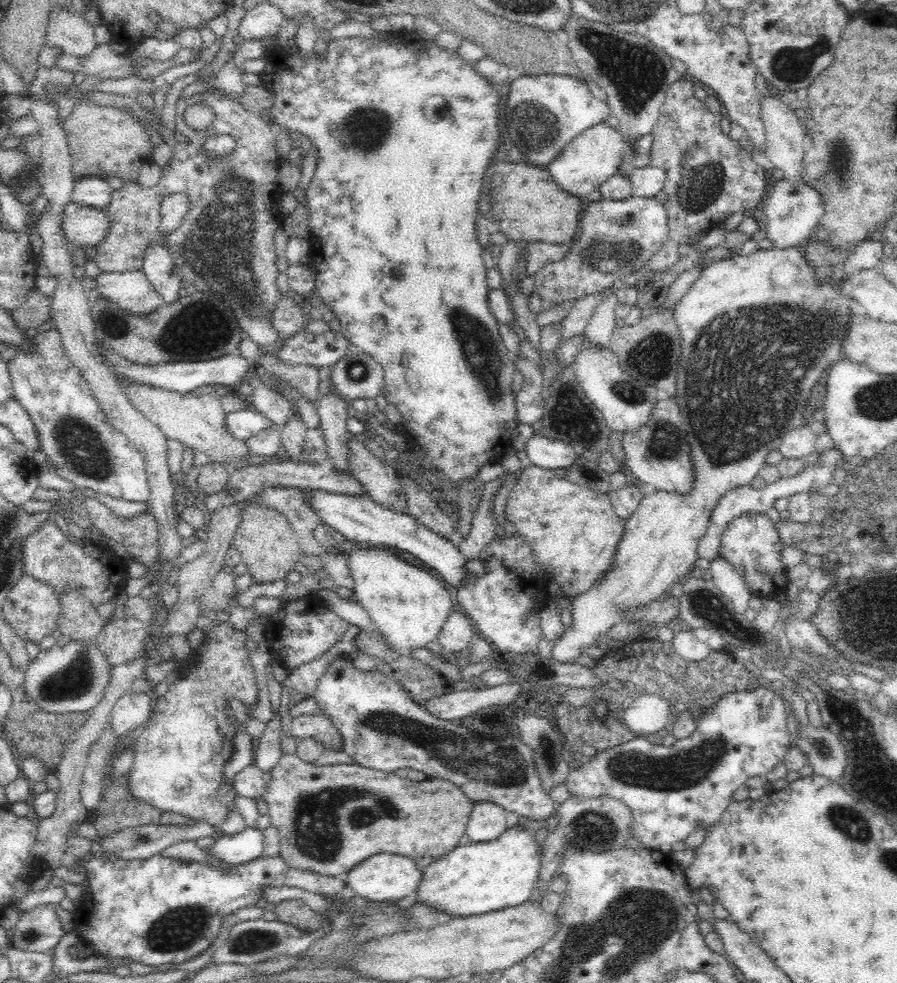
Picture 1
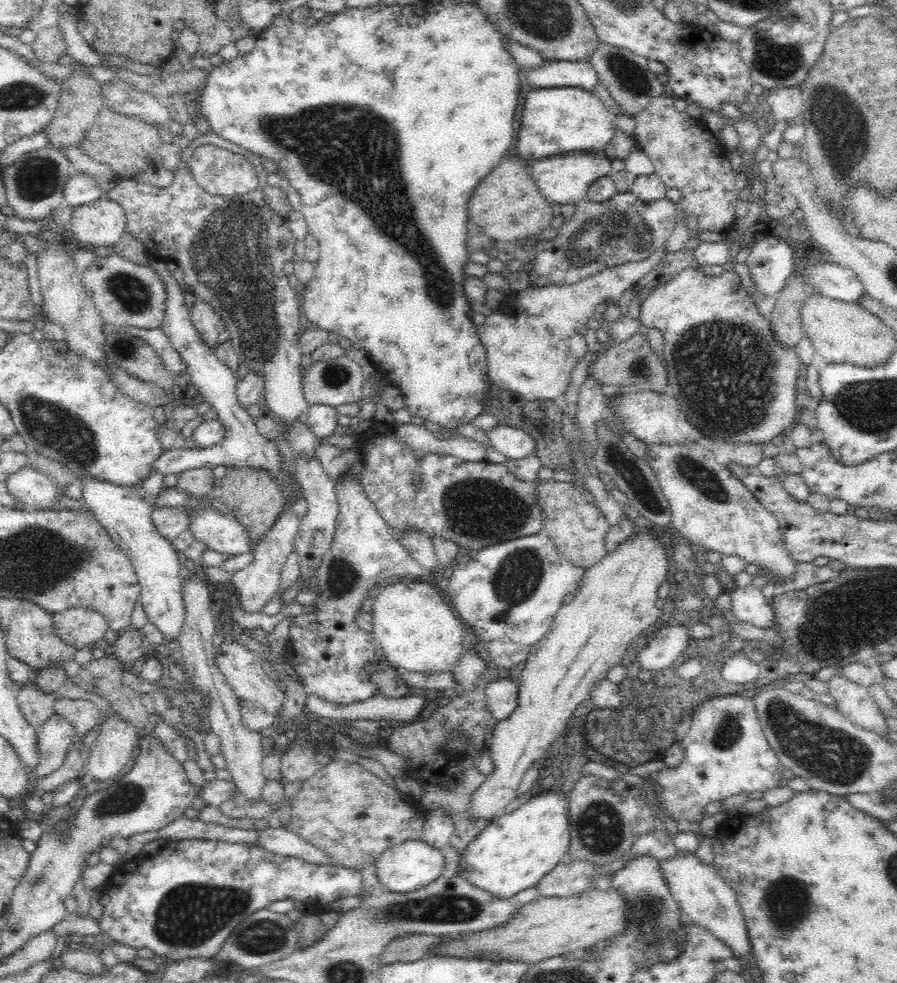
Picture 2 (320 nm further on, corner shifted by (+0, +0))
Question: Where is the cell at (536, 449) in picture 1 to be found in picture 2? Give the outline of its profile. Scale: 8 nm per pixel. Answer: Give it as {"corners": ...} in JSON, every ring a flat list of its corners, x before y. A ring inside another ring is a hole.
{"corners":[[496,424,484,433,488,438,489,446,508,459,520,459,534,453,534,439,523,430]]}

